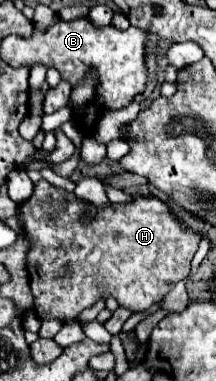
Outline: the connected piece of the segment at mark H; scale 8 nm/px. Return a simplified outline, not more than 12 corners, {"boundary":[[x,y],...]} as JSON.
{"boundary":[[40,181],[18,219],[34,313],[150,309],[200,235],[156,199],[98,209]]}

